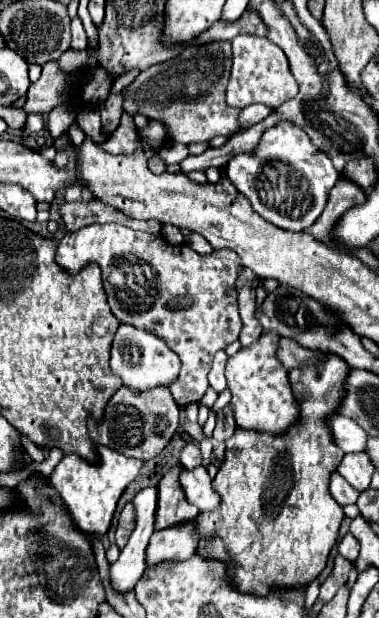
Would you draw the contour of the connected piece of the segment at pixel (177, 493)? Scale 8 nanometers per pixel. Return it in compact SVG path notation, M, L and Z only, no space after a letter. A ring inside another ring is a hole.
M175 464L169 472L163 474L157 490L159 490L159 504L155 512L155 528L169 528L179 522L187 522L199 514L199 508L195 508L185 496L183 488L179 484L179 472L183 470L181 464Z

